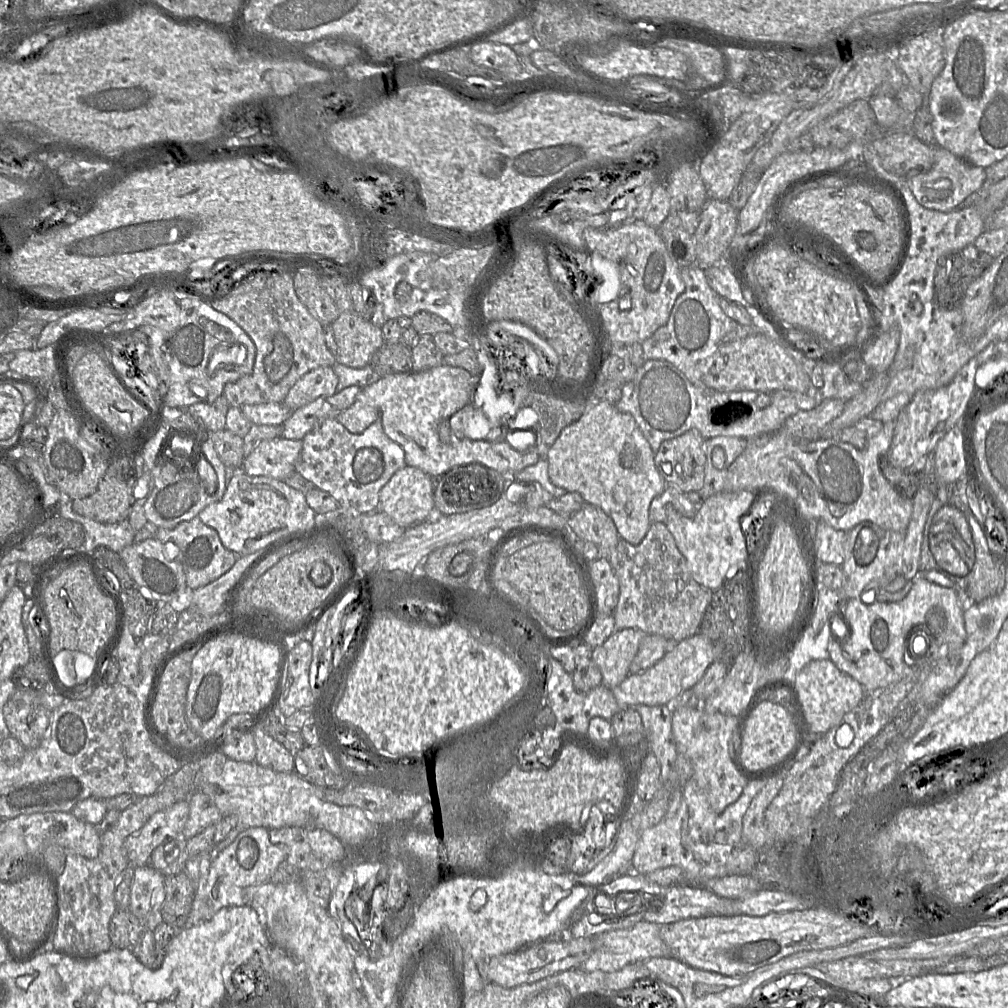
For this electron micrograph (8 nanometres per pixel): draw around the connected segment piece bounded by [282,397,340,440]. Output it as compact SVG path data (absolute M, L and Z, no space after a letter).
M320 397L307 405L291 412L282 425L282 437L302 440L321 421L328 417L336 417L340 412L327 401L327 397Z

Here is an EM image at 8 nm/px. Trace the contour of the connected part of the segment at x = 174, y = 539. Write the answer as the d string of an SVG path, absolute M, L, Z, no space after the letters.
M198 517L182 522L172 529L157 528L156 538L164 545L167 557L182 565L186 583L192 590L222 576L232 568L238 557L223 545L217 532L203 524Z

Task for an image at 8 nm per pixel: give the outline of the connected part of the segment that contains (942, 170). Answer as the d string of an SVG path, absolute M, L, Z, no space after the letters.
M935 145L935 161L932 165L932 167L926 171L921 171L918 173L913 174L912 176L910 176L910 178L907 180L907 185L908 187L911 189L911 191L913 192L913 195L915 196L916 200L924 207L928 208L928 209L932 209L932 210L936 210L936 211L940 211L940 212L950 212L953 211L957 208L967 208L967 207L962 207L963 203L965 202L965 200L971 196L972 194L976 193L977 191L979 191L983 185L985 184L986 180L987 180L987 173L985 171L984 168L979 167L979 166L975 166L973 164L970 164L964 160L962 160L961 158L957 157L956 155L954 155L952 152L948 151L947 149Z

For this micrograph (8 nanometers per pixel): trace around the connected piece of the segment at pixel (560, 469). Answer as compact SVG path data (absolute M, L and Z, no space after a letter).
M596 400L577 421L565 427L548 451L551 482L580 495L613 521L620 538L639 544L650 527L649 507L667 484L655 466L654 453L634 418L605 400Z

